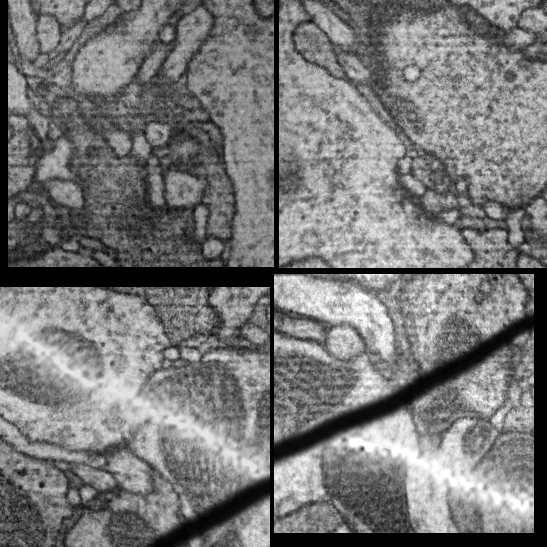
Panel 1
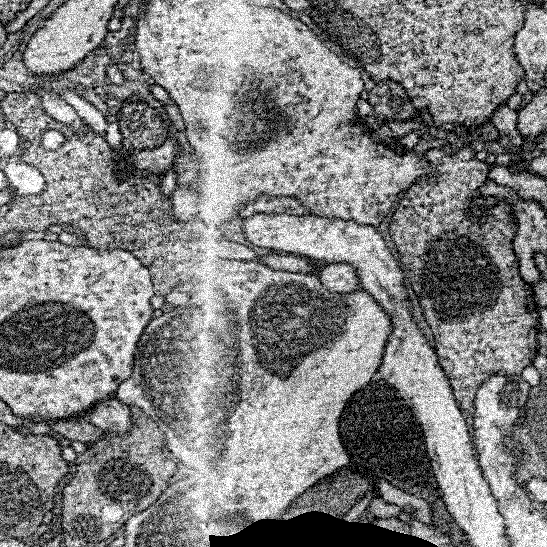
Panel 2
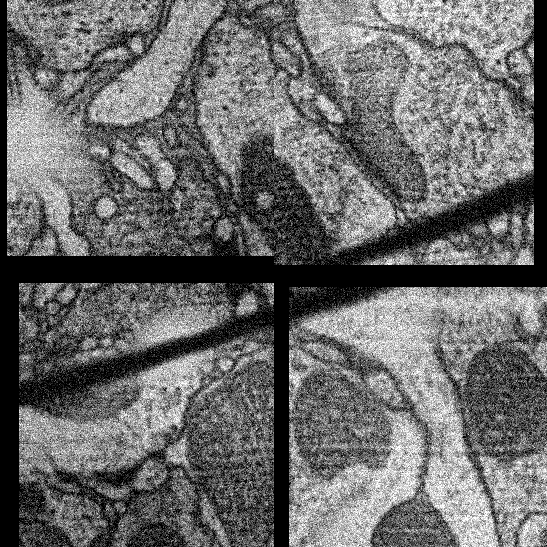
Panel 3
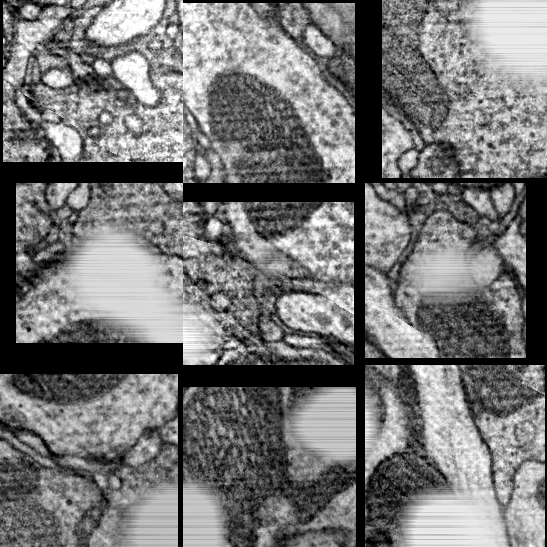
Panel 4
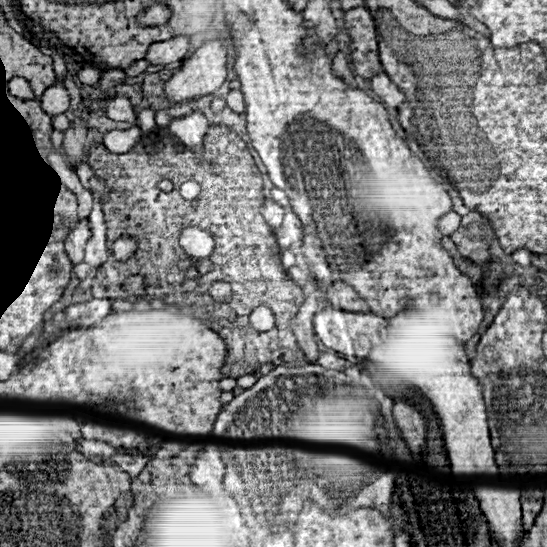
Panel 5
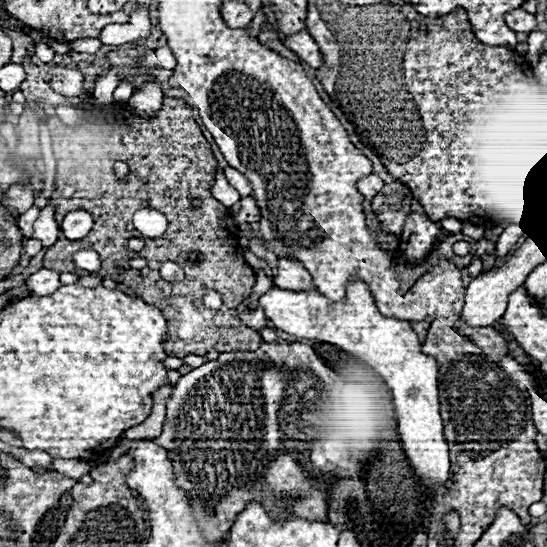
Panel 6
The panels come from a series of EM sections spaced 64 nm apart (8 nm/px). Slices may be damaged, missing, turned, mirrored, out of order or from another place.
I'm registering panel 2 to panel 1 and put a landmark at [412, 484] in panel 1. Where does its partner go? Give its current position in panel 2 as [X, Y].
[433, 442]

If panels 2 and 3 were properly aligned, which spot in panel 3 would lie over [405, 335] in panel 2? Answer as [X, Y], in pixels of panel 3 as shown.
[451, 458]

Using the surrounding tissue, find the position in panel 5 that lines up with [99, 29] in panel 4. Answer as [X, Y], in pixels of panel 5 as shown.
[162, 96]

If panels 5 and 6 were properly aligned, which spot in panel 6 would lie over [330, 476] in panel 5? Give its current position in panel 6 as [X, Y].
[272, 492]

